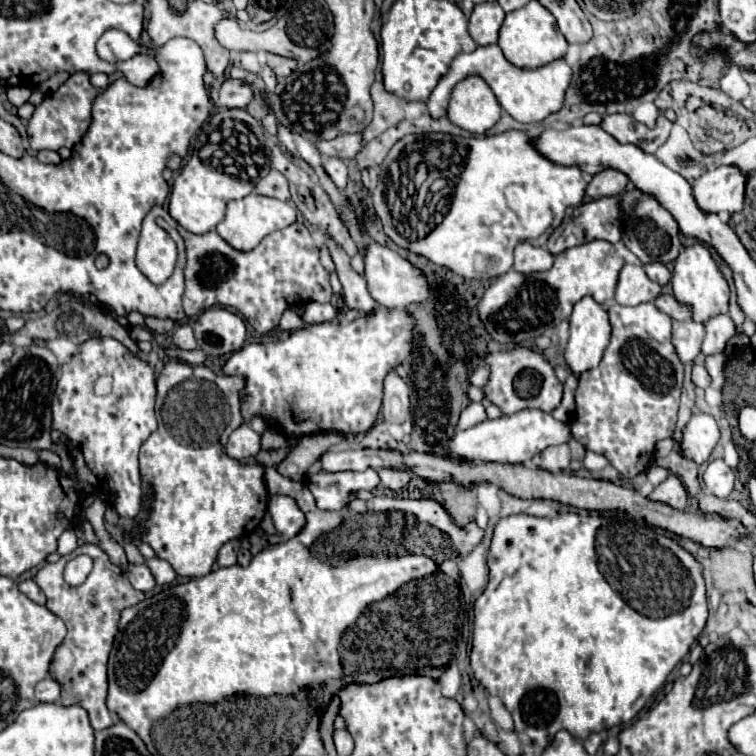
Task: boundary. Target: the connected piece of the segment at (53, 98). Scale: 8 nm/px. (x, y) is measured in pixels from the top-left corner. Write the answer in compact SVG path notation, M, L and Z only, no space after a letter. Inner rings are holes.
M71 74L59 90L45 96L41 106L35 108L33 118L27 124L29 144L33 150L59 150L61 146L73 148L87 132L91 124L91 104L97 96L97 88L91 86L87 74Z

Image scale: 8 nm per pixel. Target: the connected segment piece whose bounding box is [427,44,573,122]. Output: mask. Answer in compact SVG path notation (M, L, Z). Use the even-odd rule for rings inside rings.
M497 44L477 46L469 54L459 54L451 64L449 74L443 76L441 82L437 84L437 88L431 92L431 96L427 100L427 110L429 110L431 118L443 118L447 114L447 102L449 102L453 86L459 80L463 80L471 74L479 74L481 78L485 78L489 88L495 92L501 108L505 112L509 112L515 120L519 120L519 122L541 122L549 114L561 110L563 100L565 100L565 88L569 86L573 70L569 68L569 64L563 58L553 60L553 62L549 62L541 68L535 68L535 70L517 68L511 62L507 62L507 58L503 56L503 52Z

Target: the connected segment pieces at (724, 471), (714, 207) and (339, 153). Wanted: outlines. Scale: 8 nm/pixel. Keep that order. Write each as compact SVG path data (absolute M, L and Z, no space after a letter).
M719 458L709 462L707 470L703 472L703 482L705 486L709 486L709 490L713 494L723 494L723 498L727 498L733 492L733 482L735 482L735 474L733 470Z
M717 166L705 170L693 182L693 196L705 214L739 212L743 208L745 174L735 166Z
M343 134L335 140L323 140L317 142L317 148L323 156L337 156L337 158L355 158L363 148L363 136L361 134Z

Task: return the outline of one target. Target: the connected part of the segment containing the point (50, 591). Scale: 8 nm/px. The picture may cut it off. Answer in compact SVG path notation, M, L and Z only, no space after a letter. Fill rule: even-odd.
M85 544L75 548L71 554L61 556L55 564L45 564L37 576L33 578L37 586L47 596L47 608L59 616L67 626L67 636L55 650L55 656L51 660L49 674L53 674L53 680L61 684L61 704L71 706L79 704L87 710L91 726L95 730L105 730L119 722L119 716L111 712L105 706L107 698L107 658L113 648L113 638L117 634L117 622L119 612L123 608L129 608L145 598L143 592L135 590L127 578L127 572L115 564L109 562L109 556L93 544ZM87 554L93 558L93 570L87 576L87 580L81 586L69 586L63 580L63 568L65 564L79 556Z

